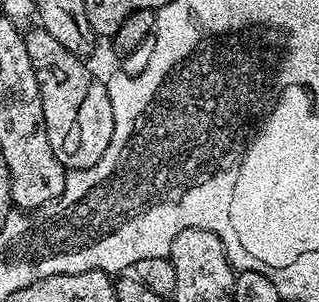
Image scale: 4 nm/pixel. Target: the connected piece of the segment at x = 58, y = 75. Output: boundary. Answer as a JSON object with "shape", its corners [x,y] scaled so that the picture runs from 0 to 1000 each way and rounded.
{"shape":[[[103,89],[78,116],[75,136],[82,166],[94,166],[94,205],[107,205],[107,245],[119,258],[132,311],[132,377],[144,404],[144,444],[157,457],[157,497],[169,497],[169,523],[194,536],[204,563],[295,550],[295,536],[307,536],[307,523],[332,510],[332,483],[345,483],[345,444],[357,444],[357,364],[345,351],[335,275],[323,262],[310,265],[263,215],[273,209],[254,189],[219,179],[160,113],[144,113],[138,93]]]}

